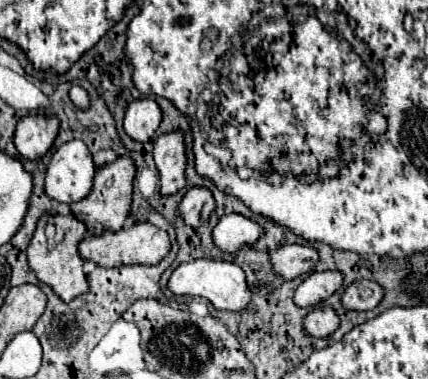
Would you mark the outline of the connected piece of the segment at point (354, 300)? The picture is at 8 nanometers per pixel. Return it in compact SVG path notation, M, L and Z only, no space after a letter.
M355 280L351 286L345 288L341 302L345 310L357 310L365 312L375 308L383 298L383 288L375 284L373 280Z

